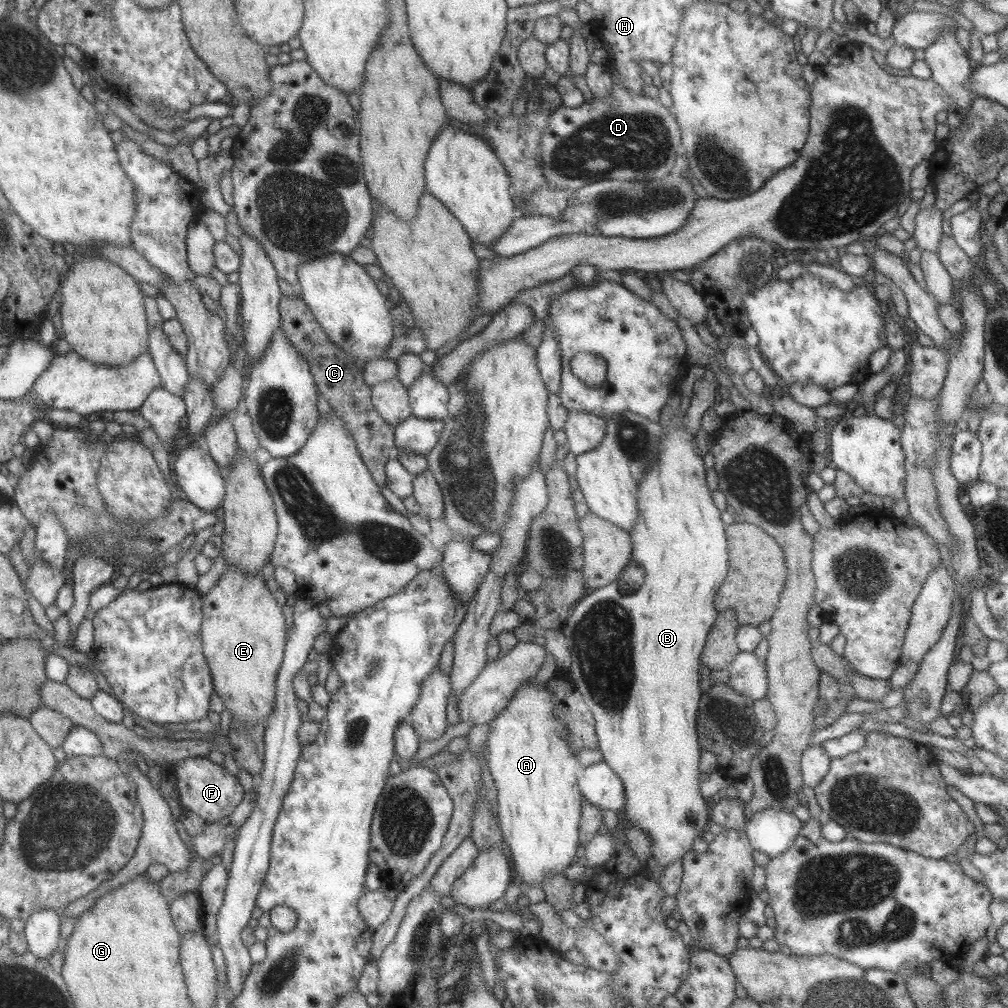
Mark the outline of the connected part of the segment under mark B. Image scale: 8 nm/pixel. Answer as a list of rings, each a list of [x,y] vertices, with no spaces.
[[[683,420],[679,423],[669,423],[663,429],[663,439],[661,439],[661,449],[657,453],[657,459],[645,469],[645,473],[639,479],[637,485],[637,495],[635,495],[636,517],[629,536],[632,542],[630,562],[617,575],[617,578],[602,586],[601,588],[586,591],[585,595],[570,609],[569,616],[561,626],[561,631],[565,635],[567,648],[572,656],[572,664],[569,664],[567,672],[571,674],[573,686],[576,694],[581,696],[584,704],[591,712],[594,719],[596,738],[598,739],[598,749],[602,755],[602,761],[609,765],[609,768],[617,774],[623,784],[625,794],[625,804],[620,819],[628,827],[640,828],[648,832],[652,839],[651,858],[662,867],[679,862],[689,851],[692,851],[692,844],[696,838],[701,837],[701,833],[707,830],[709,824],[709,806],[711,802],[700,796],[698,761],[700,758],[699,742],[697,742],[697,732],[695,732],[695,717],[697,716],[697,706],[701,690],[698,685],[697,670],[699,670],[699,655],[703,650],[707,634],[713,621],[718,615],[718,610],[714,607],[714,598],[727,574],[727,540],[724,533],[726,524],[721,521],[720,511],[714,506],[711,492],[707,489],[705,482],[705,468],[703,459],[695,449],[693,443],[693,433],[685,431]]]

